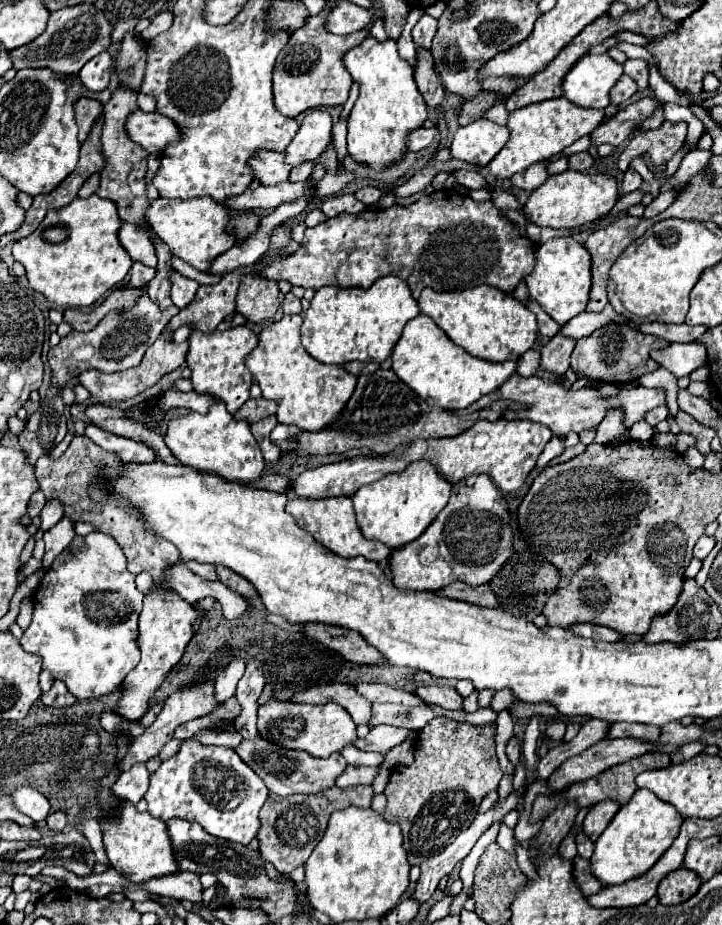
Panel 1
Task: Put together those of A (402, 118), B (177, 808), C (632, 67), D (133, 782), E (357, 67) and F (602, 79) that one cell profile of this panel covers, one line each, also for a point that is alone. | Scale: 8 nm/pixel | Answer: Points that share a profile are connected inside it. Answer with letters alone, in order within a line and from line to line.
A E
B
C
D
F

